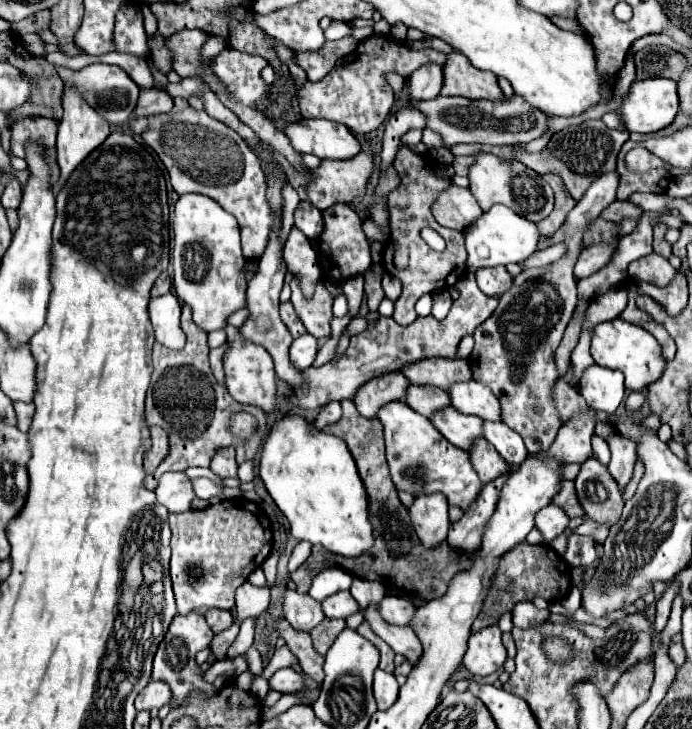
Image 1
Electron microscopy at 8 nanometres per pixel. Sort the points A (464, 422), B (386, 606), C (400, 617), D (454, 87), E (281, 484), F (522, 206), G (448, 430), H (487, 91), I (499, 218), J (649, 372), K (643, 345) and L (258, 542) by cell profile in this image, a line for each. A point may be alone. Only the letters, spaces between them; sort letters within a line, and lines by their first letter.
A G
B C
D H
E
F
I
J K
L

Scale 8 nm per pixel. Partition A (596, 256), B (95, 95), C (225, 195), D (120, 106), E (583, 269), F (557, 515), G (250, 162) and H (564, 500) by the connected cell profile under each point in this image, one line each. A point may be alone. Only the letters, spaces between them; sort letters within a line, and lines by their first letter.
A E
B D
C G
F
H

